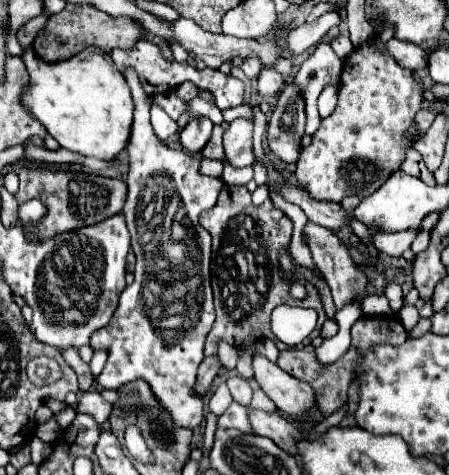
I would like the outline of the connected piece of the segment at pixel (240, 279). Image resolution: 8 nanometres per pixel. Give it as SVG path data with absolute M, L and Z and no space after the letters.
M224 185L214 209L208 209L200 215L200 225L212 235L212 289L216 305L216 323L206 339L206 355L216 355L216 345L220 339L226 339L230 345L240 345L252 335L252 331L260 331L262 337L272 339L280 351L288 349L288 345L278 341L270 329L270 315L278 305L316 309L318 325L306 343L320 335L326 313L318 301L316 289L306 283L306 299L294 299L280 273L276 257L280 247L288 245L292 237L292 219L284 211L276 209L270 201L256 207L252 203L252 193L244 185Z

